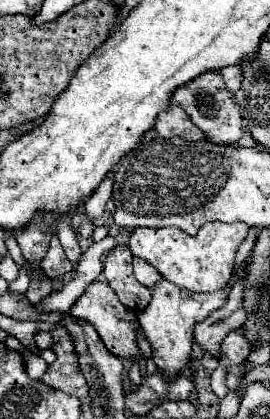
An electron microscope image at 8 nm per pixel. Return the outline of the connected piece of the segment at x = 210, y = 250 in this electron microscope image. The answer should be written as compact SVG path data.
M244 222L204 224L196 236L188 236L178 228L138 228L132 230L128 246L134 256L152 264L166 280L174 282L176 286L190 292L214 292L224 288L230 280L236 250L246 238L248 230L250 228Z

